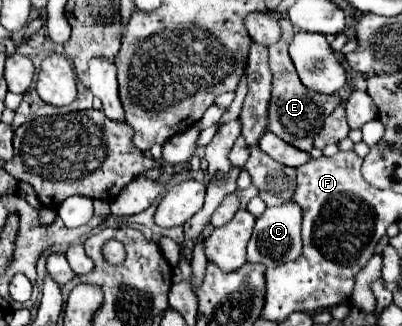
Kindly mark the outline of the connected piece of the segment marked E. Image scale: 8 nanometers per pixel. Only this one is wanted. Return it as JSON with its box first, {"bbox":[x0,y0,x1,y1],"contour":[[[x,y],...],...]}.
{"bbox":[269,20,341,152],"contour":[[[281,20],[281,38],[275,46],[269,48],[269,66],[273,72],[273,90],[271,90],[271,102],[269,102],[269,130],[279,136],[281,140],[289,142],[291,146],[309,152],[313,148],[313,138],[321,130],[325,114],[331,114],[339,104],[341,96],[339,94],[319,94],[313,90],[307,90],[297,76],[297,70],[289,58],[289,44],[293,40],[295,28],[287,22]]]}

